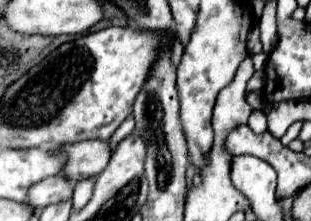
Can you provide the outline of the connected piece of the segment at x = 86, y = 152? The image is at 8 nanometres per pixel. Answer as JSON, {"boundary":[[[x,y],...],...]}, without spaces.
{"boundary":[[[87,140],[71,146],[61,146],[67,152],[67,168],[63,174],[79,182],[85,178],[97,178],[109,164],[113,148],[103,140]]]}

